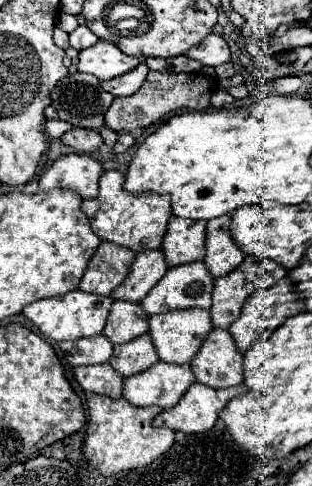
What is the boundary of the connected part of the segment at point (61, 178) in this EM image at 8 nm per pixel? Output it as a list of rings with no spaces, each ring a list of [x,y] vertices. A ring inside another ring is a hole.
[[[65,155],[59,157],[39,179],[39,191],[51,191],[55,187],[75,191],[81,199],[97,197],[97,183],[103,167],[89,155]]]

